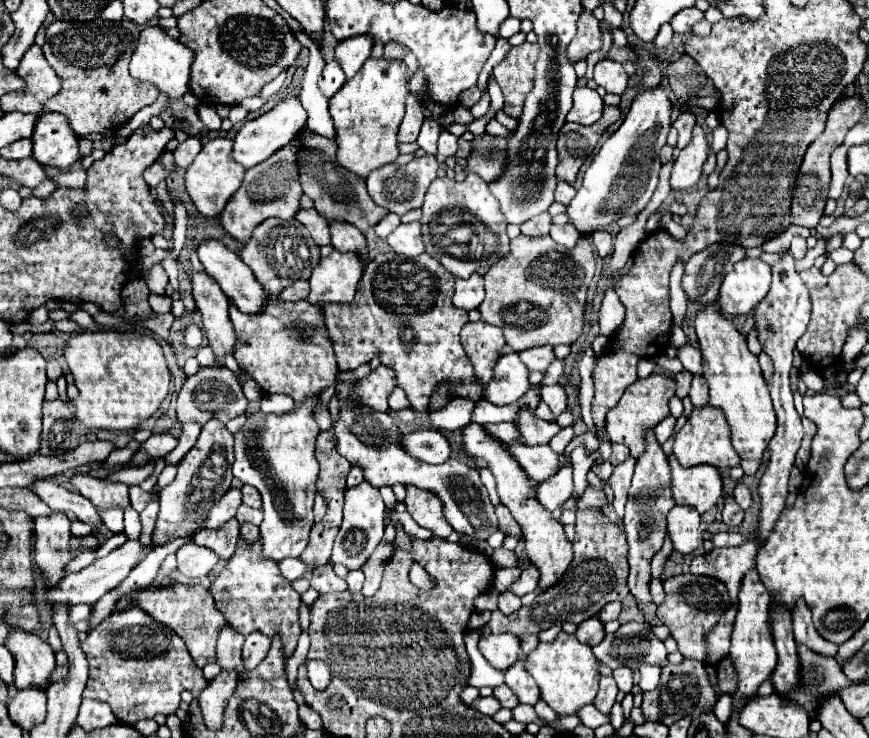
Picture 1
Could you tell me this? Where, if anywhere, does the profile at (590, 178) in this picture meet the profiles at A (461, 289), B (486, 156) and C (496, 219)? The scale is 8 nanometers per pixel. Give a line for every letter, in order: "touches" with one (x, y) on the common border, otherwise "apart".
A: apart
B: apart
C: apart

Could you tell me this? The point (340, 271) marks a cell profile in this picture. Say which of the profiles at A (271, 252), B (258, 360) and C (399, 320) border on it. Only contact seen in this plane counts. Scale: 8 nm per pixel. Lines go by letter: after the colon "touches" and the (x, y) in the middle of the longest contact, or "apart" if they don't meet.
A: touches (314, 267)
B: touches (312, 303)
C: touches (354, 294)

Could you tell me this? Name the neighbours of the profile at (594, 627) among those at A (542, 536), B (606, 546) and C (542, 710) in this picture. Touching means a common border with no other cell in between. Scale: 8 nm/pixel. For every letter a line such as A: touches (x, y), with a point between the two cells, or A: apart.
A: apart
B: touches (586, 619)
C: apart

